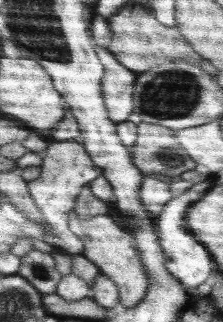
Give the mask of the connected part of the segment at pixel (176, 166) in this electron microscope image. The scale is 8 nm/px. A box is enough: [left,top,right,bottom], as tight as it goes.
[132,123,198,176]

